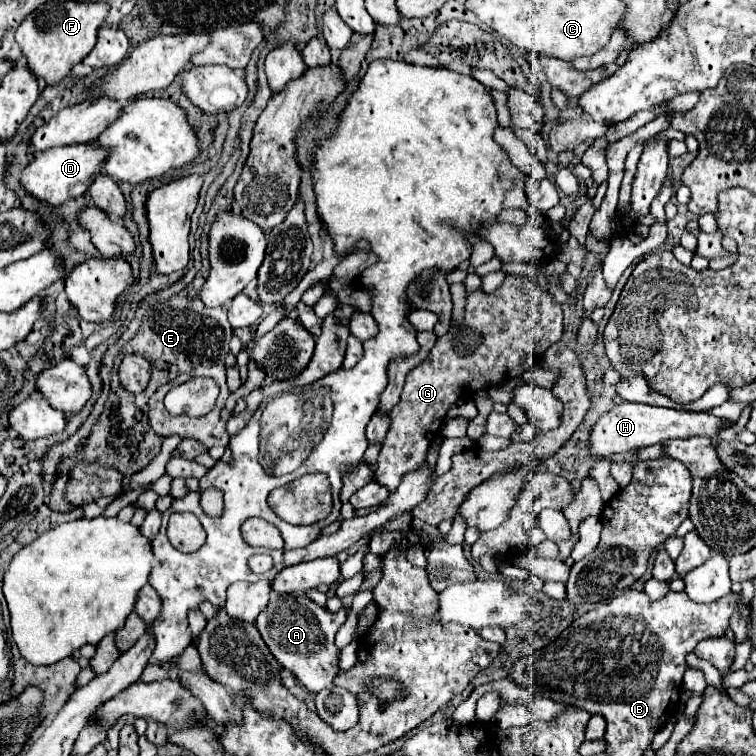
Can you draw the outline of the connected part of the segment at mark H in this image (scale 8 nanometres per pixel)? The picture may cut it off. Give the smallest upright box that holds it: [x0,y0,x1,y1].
[590,403,726,457]

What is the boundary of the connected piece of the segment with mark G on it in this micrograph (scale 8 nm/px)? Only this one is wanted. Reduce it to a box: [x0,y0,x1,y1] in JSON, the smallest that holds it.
[374,275,562,493]

